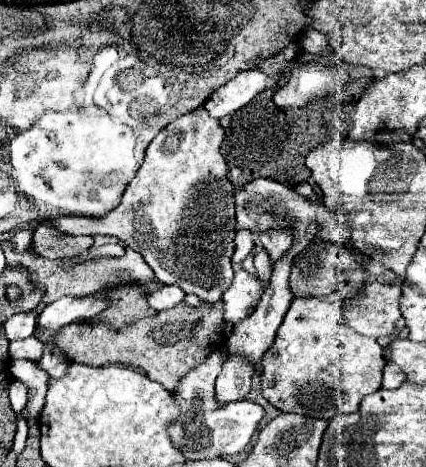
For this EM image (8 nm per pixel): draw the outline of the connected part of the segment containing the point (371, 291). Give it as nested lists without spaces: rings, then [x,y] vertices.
[[[368,281],[358,293],[344,301],[346,319],[352,329],[368,337],[388,337],[400,327],[400,287]]]

